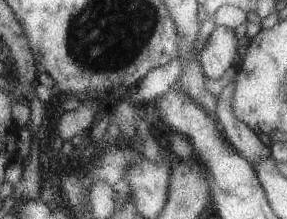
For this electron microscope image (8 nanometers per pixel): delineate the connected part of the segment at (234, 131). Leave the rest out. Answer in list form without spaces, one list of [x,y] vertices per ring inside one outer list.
[[[233,81],[224,86],[220,90],[220,94],[217,95],[215,106],[217,122],[223,129],[226,140],[234,150],[240,153],[240,156],[247,158],[256,168],[260,162],[270,158],[271,148],[260,141],[255,130],[236,118],[232,108],[232,97]]]

